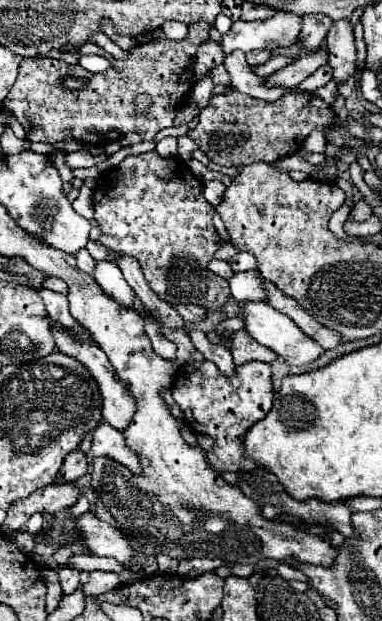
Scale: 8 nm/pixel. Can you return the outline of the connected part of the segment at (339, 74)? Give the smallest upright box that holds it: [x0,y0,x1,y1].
[326,18,356,82]

